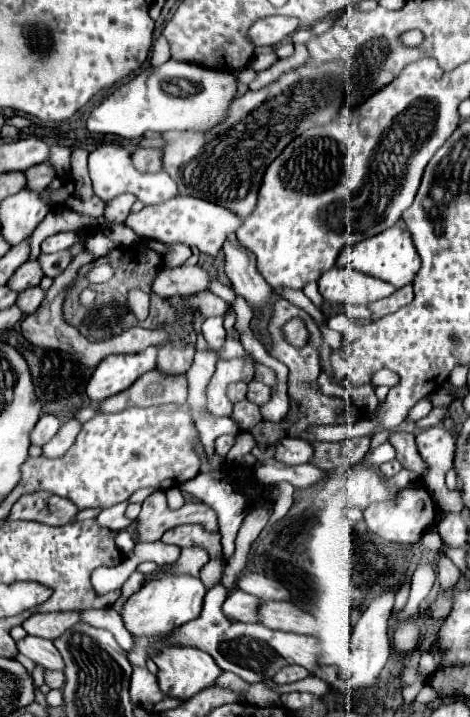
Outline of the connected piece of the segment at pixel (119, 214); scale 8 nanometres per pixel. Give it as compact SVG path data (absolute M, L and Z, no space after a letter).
M118 195L114 201L106 203L104 217L110 223L124 223L126 217L130 215L130 209L132 209L134 201L136 201L134 195Z

